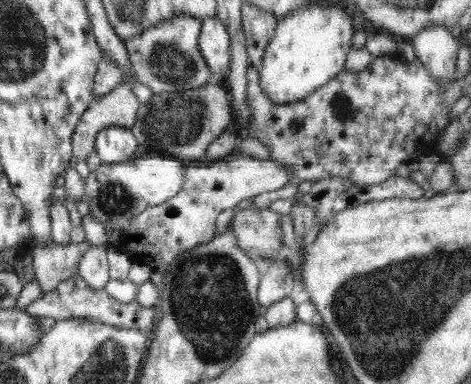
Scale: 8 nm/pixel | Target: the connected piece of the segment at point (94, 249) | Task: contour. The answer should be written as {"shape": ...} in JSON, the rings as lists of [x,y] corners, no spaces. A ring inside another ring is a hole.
{"shape":[[[91,245],[83,254],[78,266],[78,276],[94,290],[105,290],[111,279],[108,269],[108,247]]]}

